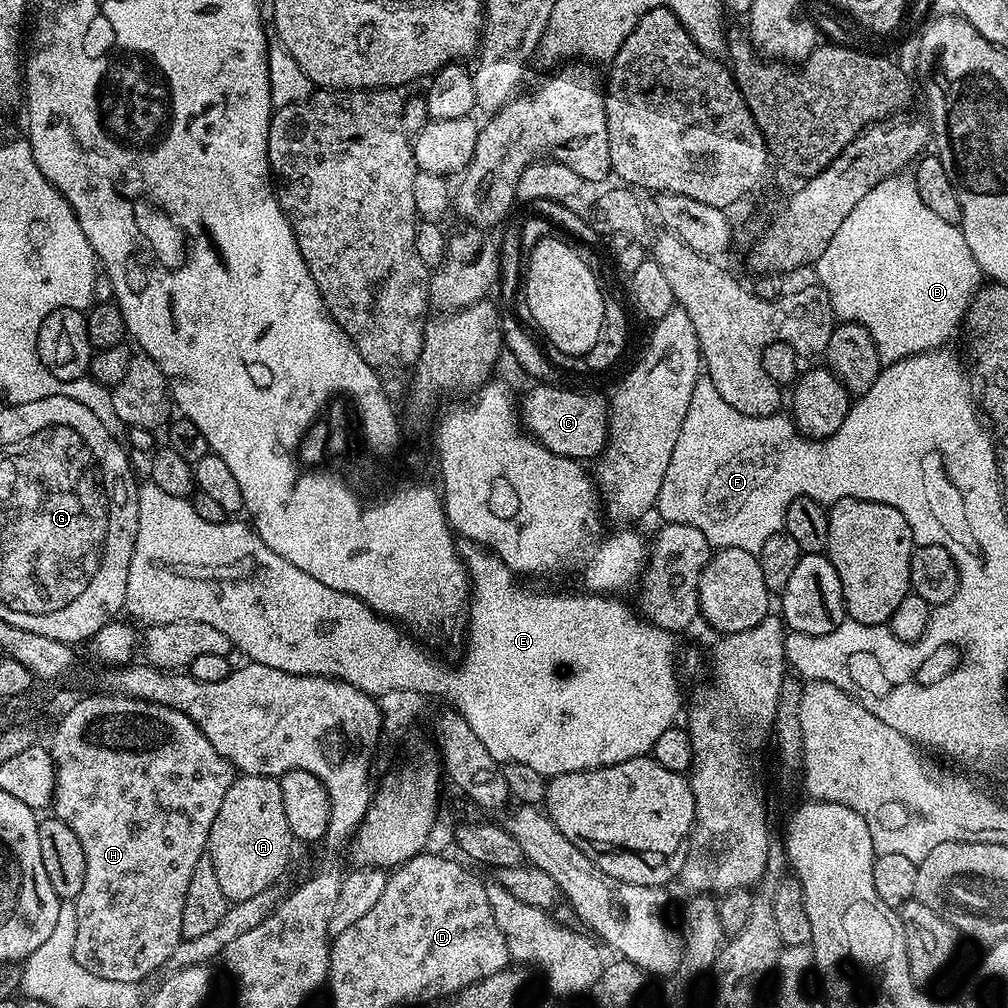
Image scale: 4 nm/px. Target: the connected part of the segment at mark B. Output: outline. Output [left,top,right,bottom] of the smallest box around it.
[814,174,982,364]

